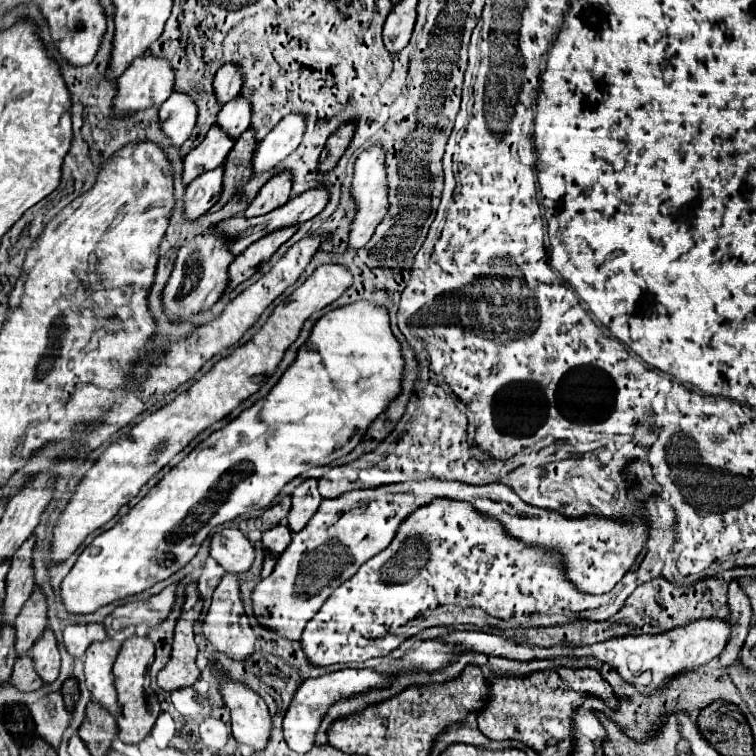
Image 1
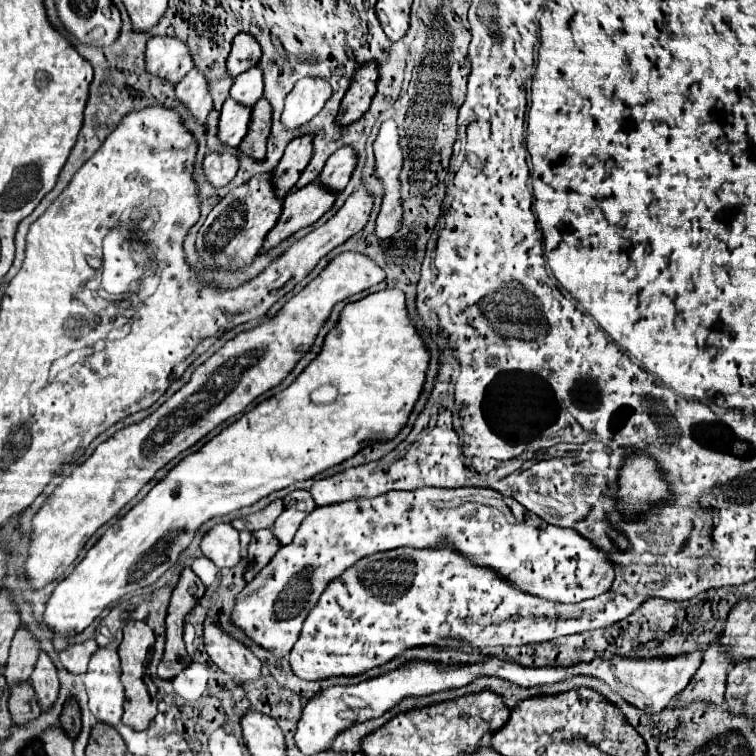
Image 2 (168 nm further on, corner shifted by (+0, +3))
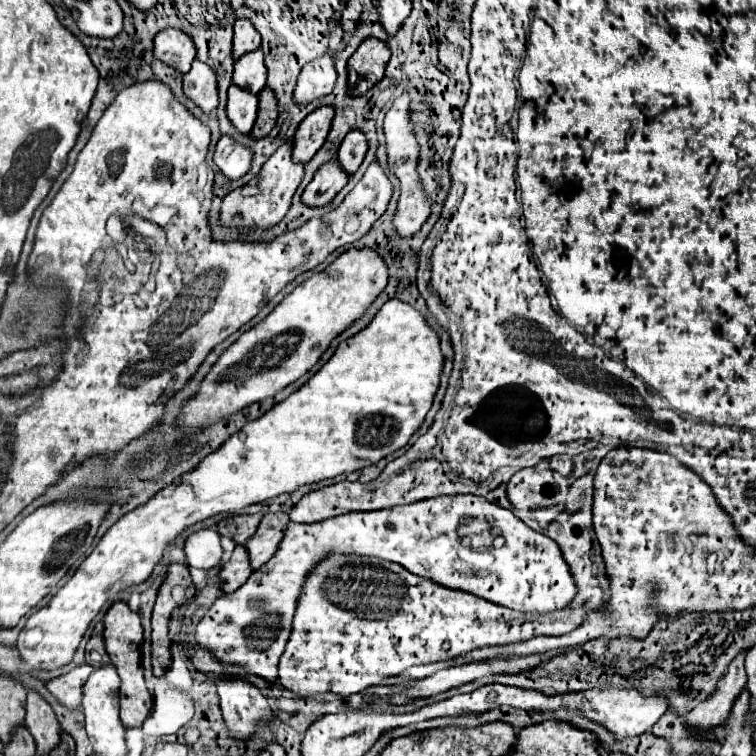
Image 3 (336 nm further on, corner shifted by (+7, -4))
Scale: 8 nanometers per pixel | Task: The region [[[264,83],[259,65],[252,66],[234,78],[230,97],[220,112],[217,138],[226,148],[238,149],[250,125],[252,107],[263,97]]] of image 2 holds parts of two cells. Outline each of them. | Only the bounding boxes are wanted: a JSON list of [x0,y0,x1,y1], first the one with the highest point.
[[230,65,264,107],[217,97,252,149]]

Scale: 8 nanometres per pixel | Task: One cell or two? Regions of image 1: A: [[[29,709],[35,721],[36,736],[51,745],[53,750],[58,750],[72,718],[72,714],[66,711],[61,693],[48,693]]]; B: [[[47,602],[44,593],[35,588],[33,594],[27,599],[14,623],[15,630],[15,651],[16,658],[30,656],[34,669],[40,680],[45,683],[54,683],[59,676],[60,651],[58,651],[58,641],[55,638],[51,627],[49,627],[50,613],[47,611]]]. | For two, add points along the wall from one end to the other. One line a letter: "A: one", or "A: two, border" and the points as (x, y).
A: one
B: two, border (48, 627), (40, 634), (27, 654)

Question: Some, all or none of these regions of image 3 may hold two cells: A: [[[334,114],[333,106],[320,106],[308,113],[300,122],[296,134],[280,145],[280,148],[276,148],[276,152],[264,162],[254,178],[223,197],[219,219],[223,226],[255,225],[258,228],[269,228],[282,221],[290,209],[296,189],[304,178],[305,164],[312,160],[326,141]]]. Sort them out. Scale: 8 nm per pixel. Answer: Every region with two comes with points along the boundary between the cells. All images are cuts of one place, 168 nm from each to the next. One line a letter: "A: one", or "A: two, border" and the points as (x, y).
A: two, border (290, 139), (292, 142), (291, 156), (304, 164)

